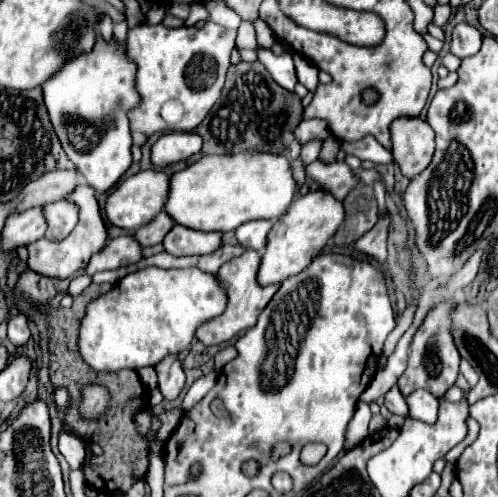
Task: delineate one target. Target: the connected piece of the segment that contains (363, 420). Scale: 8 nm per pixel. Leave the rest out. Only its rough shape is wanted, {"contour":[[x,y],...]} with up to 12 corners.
{"contour":[[360,404],[348,424],[344,448],[368,436],[372,412]]}

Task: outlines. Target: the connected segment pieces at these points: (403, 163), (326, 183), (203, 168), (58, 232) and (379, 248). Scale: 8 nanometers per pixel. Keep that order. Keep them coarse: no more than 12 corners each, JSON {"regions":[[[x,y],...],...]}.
{"regions":[[[422,118],[390,124],[392,156],[406,178],[428,166],[434,132]],[[346,162],[304,166],[306,174],[342,200],[358,184]],[[256,150],[206,154],[170,176],[180,226],[228,232],[280,218],[290,162]],[[72,202],[44,206],[44,238],[66,238],[76,226]],[[390,214],[378,218],[356,250],[378,262],[386,260]]]}

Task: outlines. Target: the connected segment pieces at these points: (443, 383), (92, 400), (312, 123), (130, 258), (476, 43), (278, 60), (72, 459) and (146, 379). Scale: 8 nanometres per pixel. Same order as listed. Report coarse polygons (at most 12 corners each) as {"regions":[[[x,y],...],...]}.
{"regions":[[[436,306],[418,328],[408,368],[404,396],[418,388],[444,398],[454,386],[460,354],[448,312]],[[86,386],[82,416],[100,418],[110,406],[102,386]],[[302,120],[293,131],[303,146],[330,136],[327,122]],[[130,234],[112,238],[96,252],[86,274],[114,270],[142,258]],[[462,22],[452,32],[450,52],[458,58],[480,50],[482,34]],[[256,48],[272,78],[286,90],[298,84],[290,54]],[[62,430],[58,448],[72,470],[84,462],[84,444]],[[154,368],[138,372],[146,390],[156,388]]]}

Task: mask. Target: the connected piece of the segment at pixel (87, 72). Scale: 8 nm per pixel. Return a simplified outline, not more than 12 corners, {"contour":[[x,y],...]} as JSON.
{"contour":[[100,34],[42,84],[96,192],[132,162],[140,104],[126,42]]}

